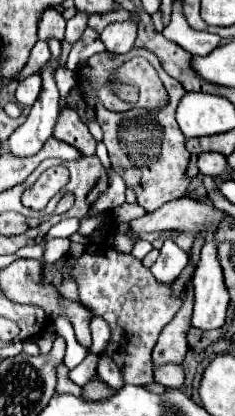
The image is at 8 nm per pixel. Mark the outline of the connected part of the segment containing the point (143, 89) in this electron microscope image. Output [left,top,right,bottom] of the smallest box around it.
[117,59,167,109]

